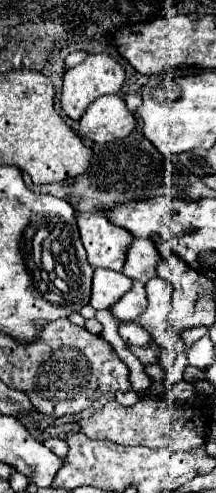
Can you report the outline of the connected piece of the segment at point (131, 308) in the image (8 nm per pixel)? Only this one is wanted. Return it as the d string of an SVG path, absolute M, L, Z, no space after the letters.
M134 281L132 289L118 299L118 303L114 303L114 307L110 307L110 313L118 319L136 319L142 311L146 309L146 291L144 285Z

